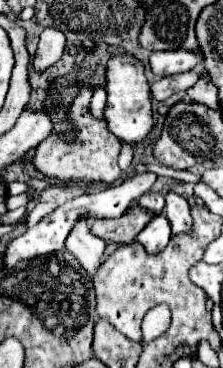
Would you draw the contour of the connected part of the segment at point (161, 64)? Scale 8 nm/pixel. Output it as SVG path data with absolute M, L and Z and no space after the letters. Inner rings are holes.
M187 49L153 51L151 57L149 57L151 71L155 73L155 77L165 77L165 75L173 75L173 73L191 71L193 67L201 65L201 61L203 61L201 49L197 49L195 53L191 53Z

